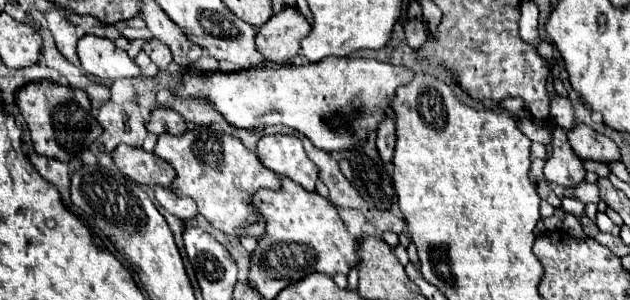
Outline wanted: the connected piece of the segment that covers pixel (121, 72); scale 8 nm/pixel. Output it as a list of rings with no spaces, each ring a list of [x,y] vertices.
[[[84,34],[78,40],[78,56],[80,56],[82,68],[90,76],[96,76],[100,80],[150,76],[124,50],[116,48],[112,40],[98,38],[94,34]]]

